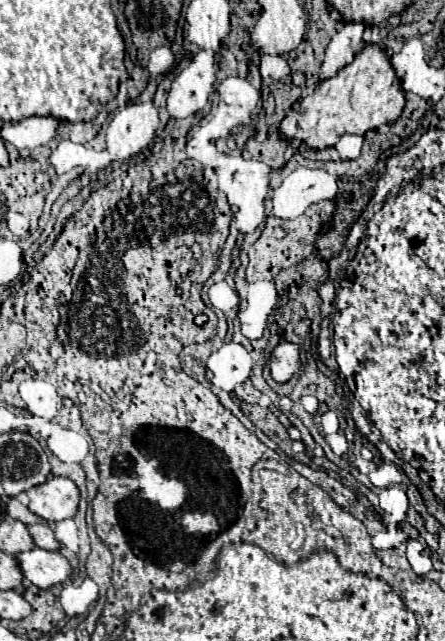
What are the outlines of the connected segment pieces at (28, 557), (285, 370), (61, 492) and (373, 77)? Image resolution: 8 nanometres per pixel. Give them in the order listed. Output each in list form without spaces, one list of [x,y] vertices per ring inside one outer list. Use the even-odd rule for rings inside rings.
[[[33,548],[15,556],[23,578],[27,578],[33,586],[41,590],[49,590],[51,586],[65,582],[71,576],[69,562],[59,552],[47,552],[41,548]]]
[[[281,342],[269,358],[271,376],[275,382],[287,382],[295,372],[299,372],[299,366],[299,346],[291,342]]]
[[[51,476],[47,482],[27,490],[29,510],[47,522],[61,522],[73,518],[79,504],[79,490],[75,482],[61,476]]]
[[[365,46],[351,64],[337,72],[337,76],[323,80],[317,88],[297,102],[279,126],[279,134],[287,140],[299,140],[313,150],[325,150],[337,144],[343,134],[365,136],[367,130],[377,130],[401,116],[405,106],[403,90],[395,70],[383,48]]]

